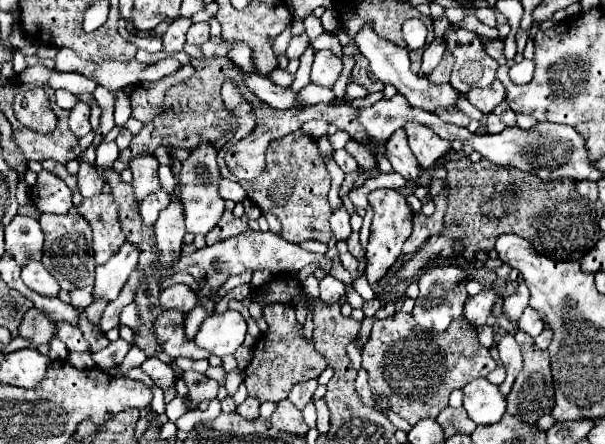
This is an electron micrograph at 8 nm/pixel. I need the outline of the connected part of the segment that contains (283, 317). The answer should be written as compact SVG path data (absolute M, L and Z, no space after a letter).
M273 303L266 305L263 310L264 318L268 324L265 337L259 339L253 359L245 369L245 385L249 395L257 397L261 403L265 401L281 401L289 395L291 387L309 379L317 379L323 369L327 367L325 357L315 349L313 341L303 337L303 325L297 325L295 309L291 305Z

